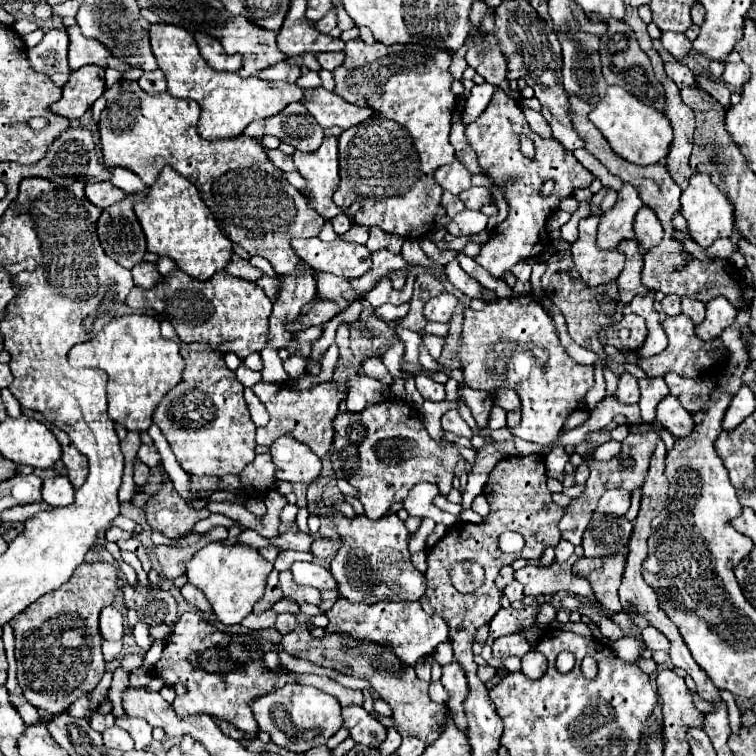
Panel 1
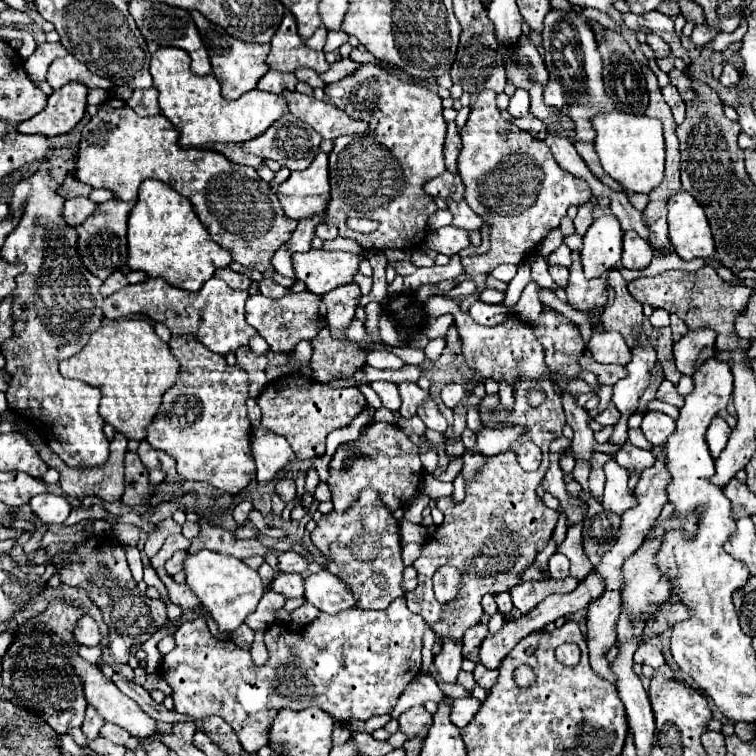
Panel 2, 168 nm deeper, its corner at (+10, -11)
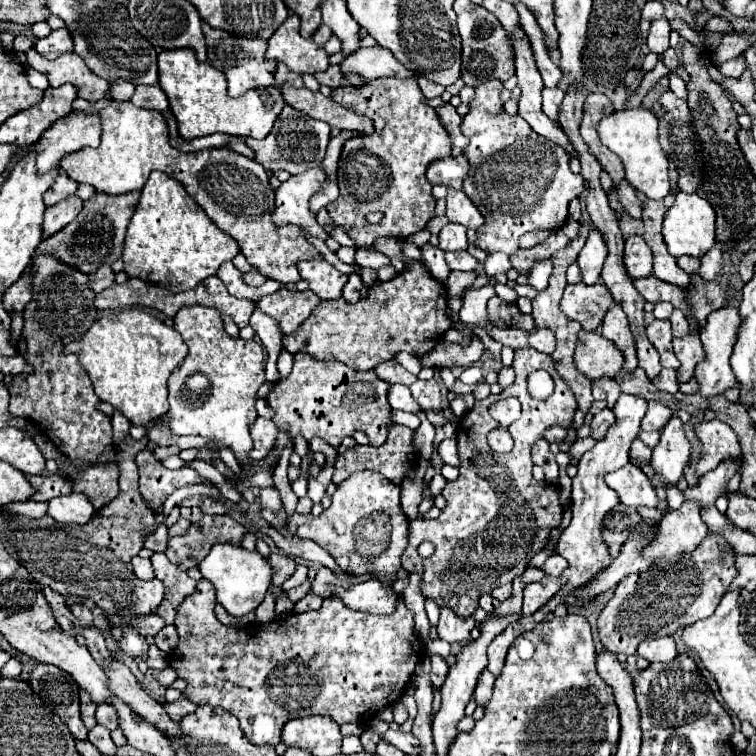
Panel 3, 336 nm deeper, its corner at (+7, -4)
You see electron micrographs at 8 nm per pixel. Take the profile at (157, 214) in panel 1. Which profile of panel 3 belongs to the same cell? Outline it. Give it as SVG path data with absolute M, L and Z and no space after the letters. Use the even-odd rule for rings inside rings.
M161 171L149 175L123 245L121 259L127 277L139 277L171 291L187 291L197 287L205 277L215 275L221 263L231 261L237 253L237 241L209 221L205 211L187 195L179 181Z

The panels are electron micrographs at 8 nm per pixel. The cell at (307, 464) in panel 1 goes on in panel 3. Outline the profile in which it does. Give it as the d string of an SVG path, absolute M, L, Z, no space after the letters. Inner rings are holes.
M257 417L249 431L253 437L253 449L249 451L249 457L251 459L263 459L273 449L273 441L277 437L277 427L271 419Z

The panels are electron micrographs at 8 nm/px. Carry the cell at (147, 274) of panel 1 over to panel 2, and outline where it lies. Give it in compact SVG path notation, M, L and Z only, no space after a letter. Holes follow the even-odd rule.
M114 272L114 274L104 282L104 286L102 286L100 292L102 292L104 296L110 296L110 294L114 294L114 292L126 288L126 286L128 286L126 274L124 274L124 272Z

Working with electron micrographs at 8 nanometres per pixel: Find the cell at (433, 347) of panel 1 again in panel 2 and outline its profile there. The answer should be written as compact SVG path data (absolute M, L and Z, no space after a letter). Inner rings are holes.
M444 338L430 340L430 342L428 342L428 346L424 348L426 358L428 358L428 360L438 360L438 358L440 358L440 354L442 354L442 350L444 350L444 346L446 346L446 340L444 340Z

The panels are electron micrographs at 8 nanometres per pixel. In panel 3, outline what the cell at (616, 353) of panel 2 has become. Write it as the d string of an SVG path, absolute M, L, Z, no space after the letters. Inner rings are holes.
M581 331L573 363L575 363L577 371L591 381L601 379L601 377L613 379L613 373L621 371L623 355L603 335L599 335L595 331L593 333Z

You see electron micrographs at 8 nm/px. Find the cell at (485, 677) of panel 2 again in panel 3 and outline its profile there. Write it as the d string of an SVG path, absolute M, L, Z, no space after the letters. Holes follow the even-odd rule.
M485 669L479 677L477 687L475 687L475 703L477 705L485 707L489 703L489 697L491 697L491 691L493 691L493 681L495 681L495 677Z

